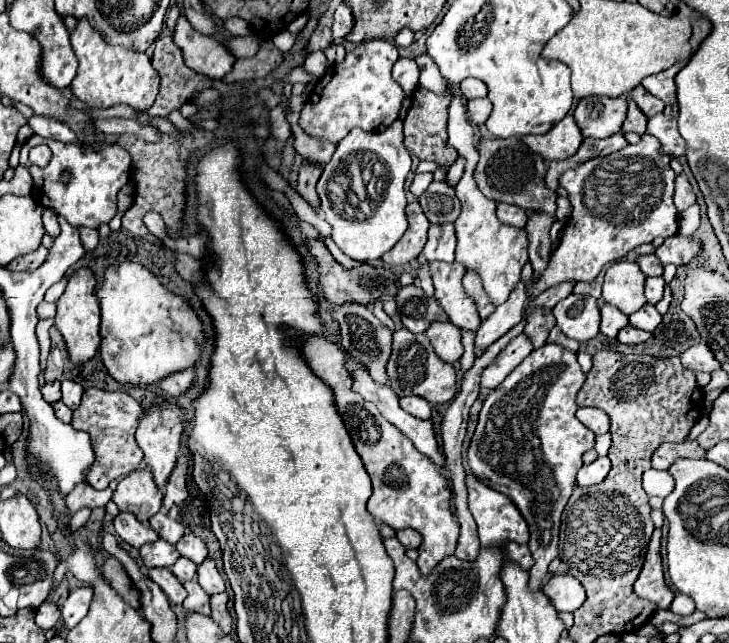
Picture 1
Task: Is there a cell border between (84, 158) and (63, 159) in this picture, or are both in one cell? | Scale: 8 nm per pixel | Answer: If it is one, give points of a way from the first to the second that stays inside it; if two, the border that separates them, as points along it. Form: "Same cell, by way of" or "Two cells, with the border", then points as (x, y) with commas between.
Same cell, by way of (84, 161), (72, 157)

